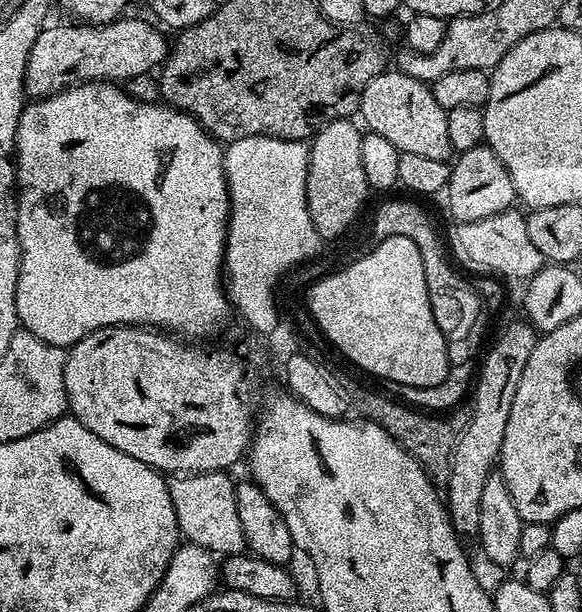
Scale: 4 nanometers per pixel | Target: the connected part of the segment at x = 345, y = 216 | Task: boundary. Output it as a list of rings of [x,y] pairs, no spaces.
[[[349,118],[332,120],[317,129],[309,144],[309,169],[305,182],[307,210],[315,230],[325,242],[343,235],[352,226],[353,219],[365,204],[365,195],[371,192],[367,174],[363,174],[363,157],[359,151],[363,132],[353,122]]]

